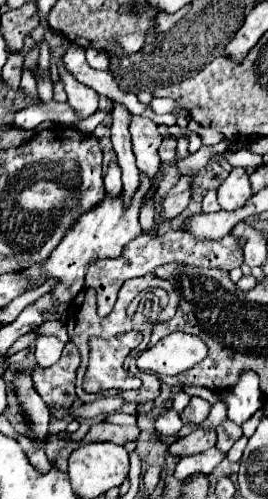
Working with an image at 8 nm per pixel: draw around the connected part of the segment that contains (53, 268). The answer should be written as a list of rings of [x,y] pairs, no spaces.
[[[140,173],[140,187],[136,189],[136,195],[132,195],[128,205],[124,203],[124,193],[116,195],[116,199],[112,199],[106,193],[104,199],[100,201],[100,207],[94,207],[94,211],[84,211],[84,215],[80,215],[80,219],[72,223],[72,227],[64,235],[64,241],[58,243],[58,247],[52,251],[52,255],[44,263],[46,277],[58,279],[58,285],[52,289],[58,301],[68,303],[76,297],[76,293],[84,287],[84,275],[90,263],[94,263],[96,259],[120,255],[124,247],[132,239],[136,239],[136,235],[142,235],[142,227],[138,223],[138,211],[142,205],[142,197],[148,189],[150,189],[150,179],[146,173]]]

